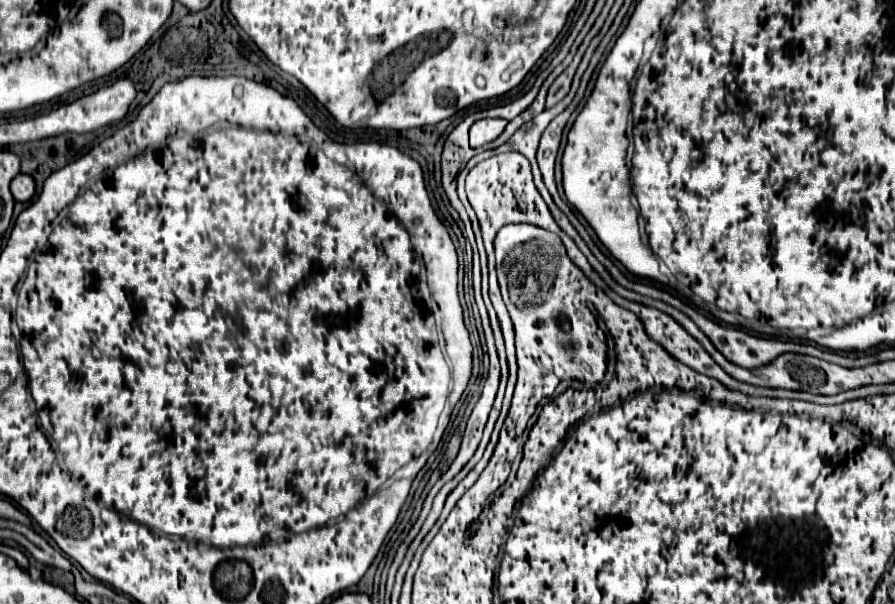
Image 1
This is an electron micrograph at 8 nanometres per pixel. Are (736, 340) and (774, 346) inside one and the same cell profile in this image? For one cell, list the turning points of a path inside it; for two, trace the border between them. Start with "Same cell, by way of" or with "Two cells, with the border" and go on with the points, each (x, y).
Same cell, by way of (754, 345)

